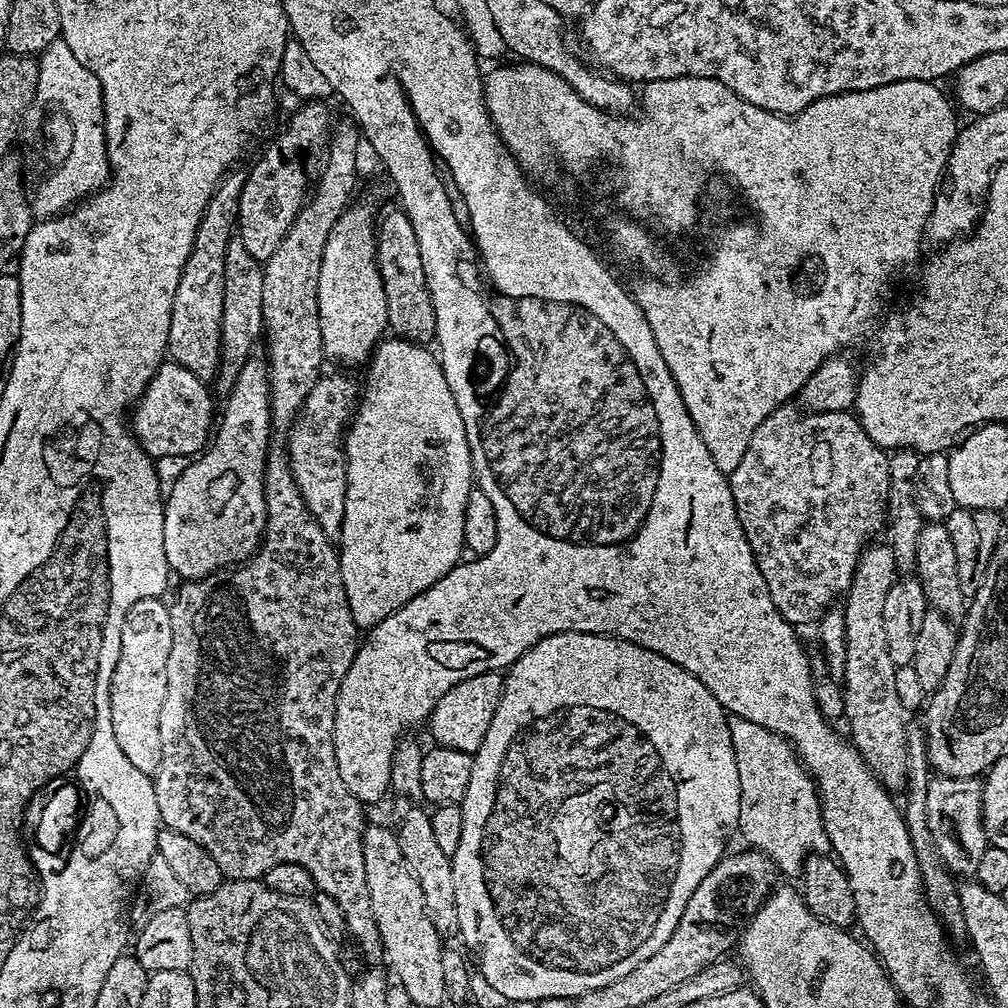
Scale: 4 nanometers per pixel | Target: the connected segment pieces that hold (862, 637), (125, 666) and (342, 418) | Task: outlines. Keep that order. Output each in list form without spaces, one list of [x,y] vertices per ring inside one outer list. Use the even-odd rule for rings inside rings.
[[[887,543],[875,544],[860,557],[852,585],[842,600],[846,618],[846,666],[842,677],[844,716],[852,731],[852,745],[859,750],[868,769],[883,782],[884,787],[896,794],[908,782],[906,738],[910,721],[904,717],[907,716],[906,709],[896,693],[894,674],[898,666],[891,660],[890,650],[886,647],[882,613],[886,606],[886,594],[898,579],[898,573],[891,547]]]
[[[151,596],[142,602],[134,602],[134,606],[126,610],[126,618],[122,622],[122,646],[110,678],[110,718],[114,722],[114,738],[118,738],[118,746],[122,746],[122,754],[130,758],[130,763],[149,774],[155,774],[162,762],[158,714],[162,710],[162,698],[166,698],[166,662],[170,662],[170,642],[174,638],[168,609],[169,605],[163,599]]]
[[[321,375],[310,394],[306,394],[299,416],[286,433],[288,461],[294,480],[310,514],[314,514],[318,526],[322,526],[330,538],[339,537],[342,518],[346,514],[348,459],[344,457],[344,438],[346,425],[355,416],[361,399],[361,389],[350,377]]]

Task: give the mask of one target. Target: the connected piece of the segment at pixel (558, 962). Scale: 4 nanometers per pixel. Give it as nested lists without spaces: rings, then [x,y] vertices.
[[[563,632],[542,638],[528,652],[522,653],[517,660],[507,669],[504,676],[504,693],[498,702],[498,710],[490,722],[490,730],[486,730],[486,738],[482,746],[474,753],[472,773],[470,774],[470,786],[466,790],[462,801],[462,842],[458,842],[458,850],[452,858],[454,870],[454,890],[458,898],[458,922],[460,930],[459,939],[464,939],[463,947],[467,949],[480,963],[478,972],[486,976],[491,986],[499,993],[504,994],[509,1002],[549,1000],[550,998],[575,998],[583,992],[598,990],[598,986],[606,986],[606,982],[614,982],[614,978],[622,978],[634,970],[654,954],[654,950],[662,950],[666,938],[674,934],[678,926],[678,918],[682,918],[682,910],[686,910],[686,902],[690,902],[690,894],[698,890],[698,882],[706,878],[706,874],[725,855],[724,839],[739,825],[740,822],[740,783],[738,782],[738,762],[734,758],[734,746],[730,742],[730,730],[728,729],[728,716],[723,706],[682,666],[670,662],[670,658],[662,658],[662,654],[654,654],[637,644],[631,644],[625,640],[618,640],[614,636],[599,636],[589,632]]]

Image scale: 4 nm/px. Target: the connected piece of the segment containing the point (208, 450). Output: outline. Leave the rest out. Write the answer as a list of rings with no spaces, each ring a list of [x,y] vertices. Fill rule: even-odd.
[[[253,354],[242,366],[241,372],[237,376],[231,391],[227,393],[228,401],[224,404],[224,417],[219,417],[218,427],[214,432],[214,439],[205,447],[204,451],[199,453],[191,461],[191,464],[183,471],[182,476],[174,482],[173,489],[166,495],[164,501],[164,545],[166,546],[166,562],[169,569],[173,573],[176,572],[185,581],[200,580],[204,576],[208,576],[211,572],[219,572],[223,569],[233,567],[249,560],[256,549],[260,546],[260,541],[264,539],[264,527],[266,526],[266,498],[264,493],[264,467],[268,461],[268,446],[273,439],[272,431],[272,415],[270,414],[270,406],[268,405],[268,361],[263,355]]]

